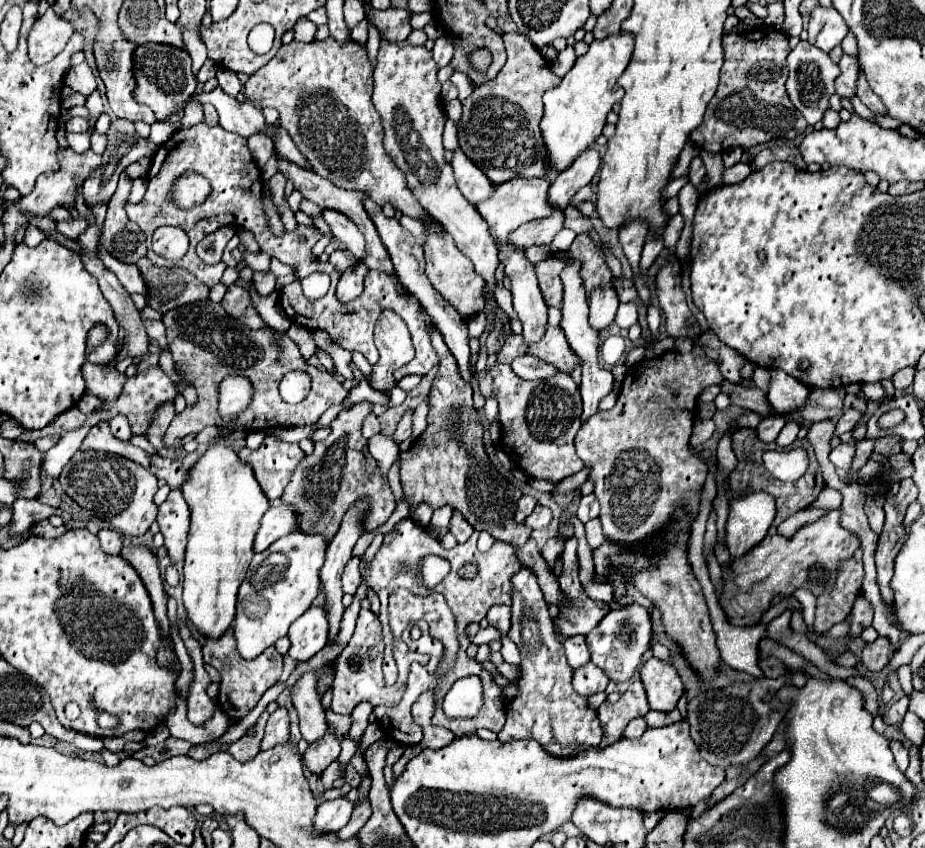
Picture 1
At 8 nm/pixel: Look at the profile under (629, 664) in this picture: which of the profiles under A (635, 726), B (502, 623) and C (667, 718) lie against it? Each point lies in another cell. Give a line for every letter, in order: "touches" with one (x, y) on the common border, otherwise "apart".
A: apart
B: apart
C: apart

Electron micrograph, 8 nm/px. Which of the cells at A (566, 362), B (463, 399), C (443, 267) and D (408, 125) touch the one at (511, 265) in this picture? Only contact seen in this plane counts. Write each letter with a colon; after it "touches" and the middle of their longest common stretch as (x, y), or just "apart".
A: touches (540, 339)
B: apart
C: apart
D: touches (498, 254)

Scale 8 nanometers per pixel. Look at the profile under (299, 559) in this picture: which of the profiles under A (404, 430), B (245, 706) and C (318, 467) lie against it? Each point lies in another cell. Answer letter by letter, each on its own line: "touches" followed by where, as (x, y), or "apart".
A: apart
B: touches (238, 651)
C: touches (314, 533)

